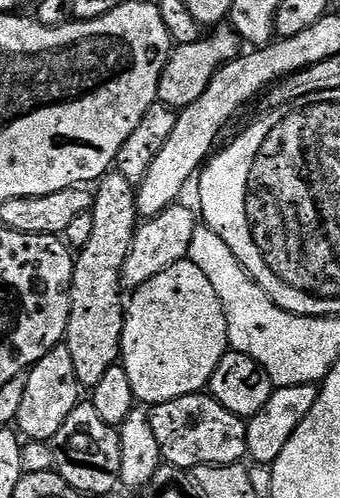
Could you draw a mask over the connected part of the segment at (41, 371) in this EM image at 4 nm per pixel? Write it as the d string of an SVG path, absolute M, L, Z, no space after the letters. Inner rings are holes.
M64 346L52 348L46 356L39 358L37 364L28 369L25 381L27 390L23 390L23 403L19 405L16 427L26 441L52 441L53 436L59 434L59 426L67 422L67 414L75 410L83 395L82 386L75 374L75 362L71 362L71 350Z

